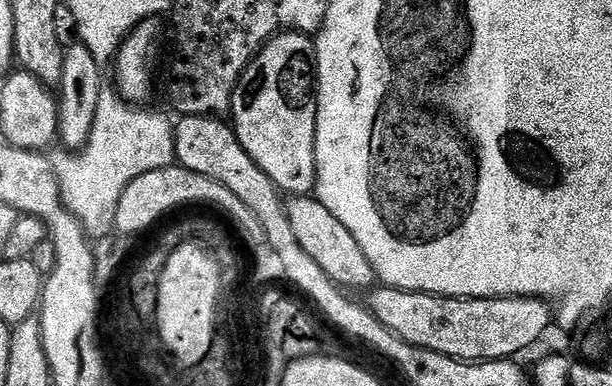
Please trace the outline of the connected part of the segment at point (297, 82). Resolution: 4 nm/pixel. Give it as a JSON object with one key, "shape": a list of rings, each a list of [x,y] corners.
{"shape":[[[278,33],[255,54],[233,92],[231,124],[243,151],[255,159],[282,194],[294,197],[312,194],[317,187],[316,68],[317,46],[310,34]]]}

